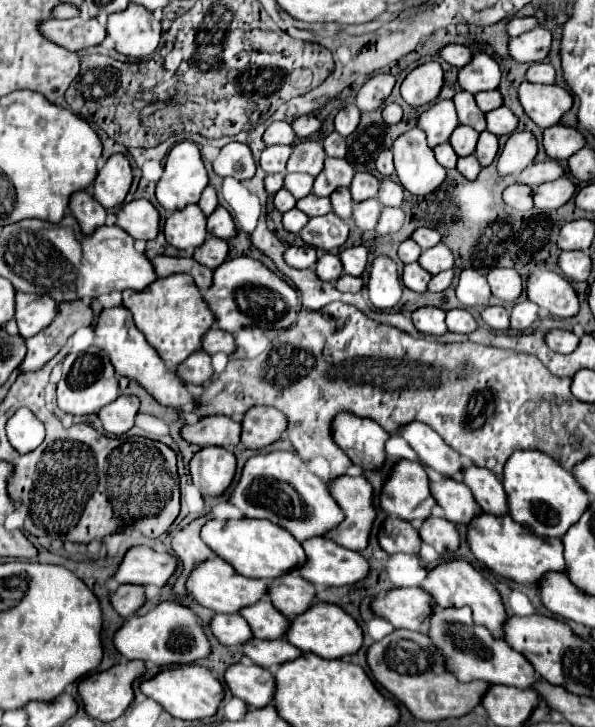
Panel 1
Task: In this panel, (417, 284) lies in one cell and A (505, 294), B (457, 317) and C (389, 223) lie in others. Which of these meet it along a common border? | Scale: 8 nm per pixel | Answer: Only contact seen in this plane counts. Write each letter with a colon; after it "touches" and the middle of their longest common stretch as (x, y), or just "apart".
A: apart
B: apart
C: apart

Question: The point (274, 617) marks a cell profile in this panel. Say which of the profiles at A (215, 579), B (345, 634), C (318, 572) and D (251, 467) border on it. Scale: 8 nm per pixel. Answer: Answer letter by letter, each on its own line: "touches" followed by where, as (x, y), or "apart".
A: touches (252, 604)
B: touches (286, 627)
C: apart
D: apart

